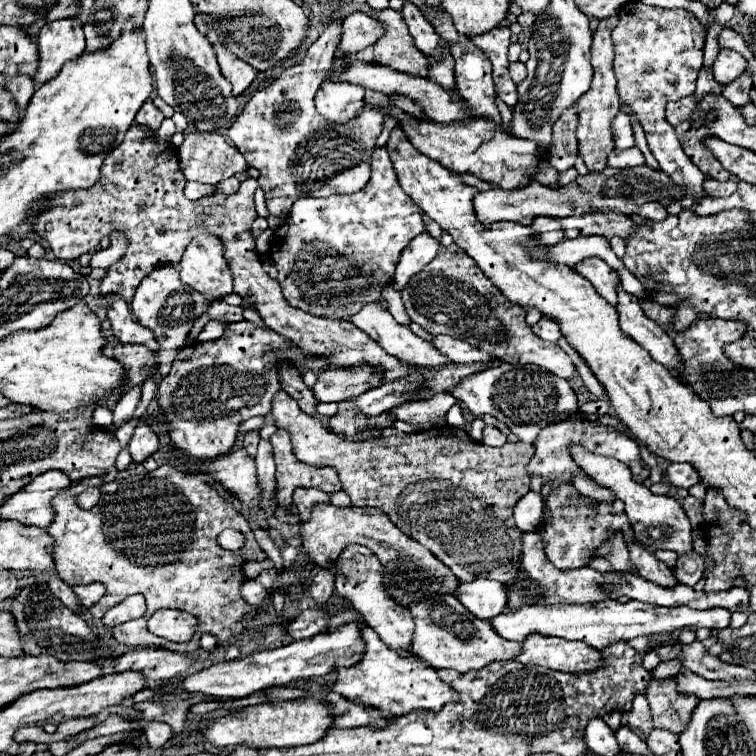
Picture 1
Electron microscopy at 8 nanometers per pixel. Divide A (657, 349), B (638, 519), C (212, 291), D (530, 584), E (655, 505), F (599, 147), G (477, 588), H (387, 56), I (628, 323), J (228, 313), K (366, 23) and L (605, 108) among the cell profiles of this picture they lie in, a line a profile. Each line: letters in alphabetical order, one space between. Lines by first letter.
A I
B E
C
D
F L
G
H
J
K

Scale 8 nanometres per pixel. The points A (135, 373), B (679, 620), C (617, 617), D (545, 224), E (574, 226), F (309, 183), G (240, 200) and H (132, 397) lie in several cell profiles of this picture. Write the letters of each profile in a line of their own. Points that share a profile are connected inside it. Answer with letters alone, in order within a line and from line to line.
A
B C
D
E
F
G
H

